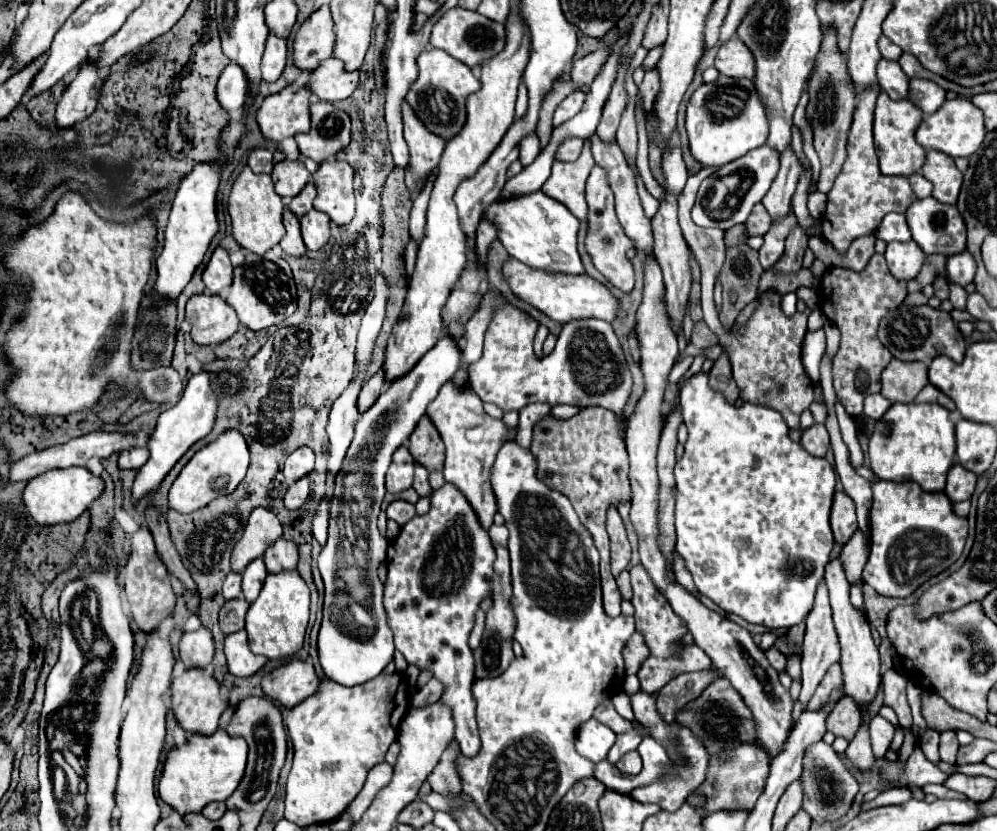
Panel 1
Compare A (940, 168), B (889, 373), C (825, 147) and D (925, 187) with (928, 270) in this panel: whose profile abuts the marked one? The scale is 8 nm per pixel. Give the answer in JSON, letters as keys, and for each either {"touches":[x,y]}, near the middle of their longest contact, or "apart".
{"A":"apart","B":"apart","C":"apart","D":"apart"}

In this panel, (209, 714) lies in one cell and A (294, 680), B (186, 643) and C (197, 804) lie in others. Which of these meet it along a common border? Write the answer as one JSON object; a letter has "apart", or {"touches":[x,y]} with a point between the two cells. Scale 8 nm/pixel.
{"A":"apart","B":{"touches":[195,667]},"C":{"touches":[203,734]}}

